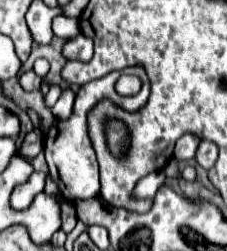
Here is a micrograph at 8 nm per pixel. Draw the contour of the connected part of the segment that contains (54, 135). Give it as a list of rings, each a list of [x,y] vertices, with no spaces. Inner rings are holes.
[[[126,67],[124,71],[112,71],[106,77],[100,77],[96,81],[90,81],[90,83],[86,83],[86,85],[80,87],[72,115],[68,117],[68,121],[56,121],[54,127],[50,127],[50,131],[46,133],[46,141],[44,141],[44,153],[46,153],[48,167],[50,167],[50,177],[58,183],[62,195],[68,201],[88,199],[88,197],[96,197],[100,193],[98,163],[96,163],[96,155],[94,155],[94,149],[92,149],[92,143],[90,143],[90,137],[88,137],[88,129],[86,129],[86,113],[90,111],[90,107],[96,105],[100,99],[110,97],[120,107],[124,107],[128,111],[136,111],[136,109],[140,109],[148,101],[148,95],[150,95],[150,83],[148,83],[146,71],[142,67]],[[122,75],[138,75],[140,77],[142,89],[140,89],[138,95],[124,97],[124,95],[116,93],[114,85],[116,85],[116,81]],[[56,173],[58,173],[58,177],[56,177]]]

